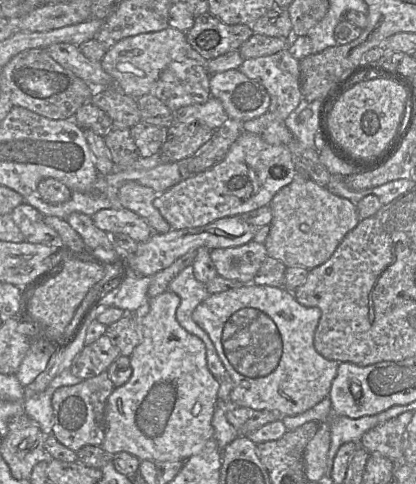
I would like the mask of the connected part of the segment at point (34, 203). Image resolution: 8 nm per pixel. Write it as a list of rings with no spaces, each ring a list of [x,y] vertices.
[[[98,175],[97,187],[89,192],[71,192],[68,201],[59,204],[50,204],[43,201],[34,191],[24,197],[24,202],[38,210],[43,216],[56,216],[66,219],[73,212],[80,212],[88,216],[94,215],[101,209],[117,207],[117,190],[113,190],[105,184],[105,178]]]

